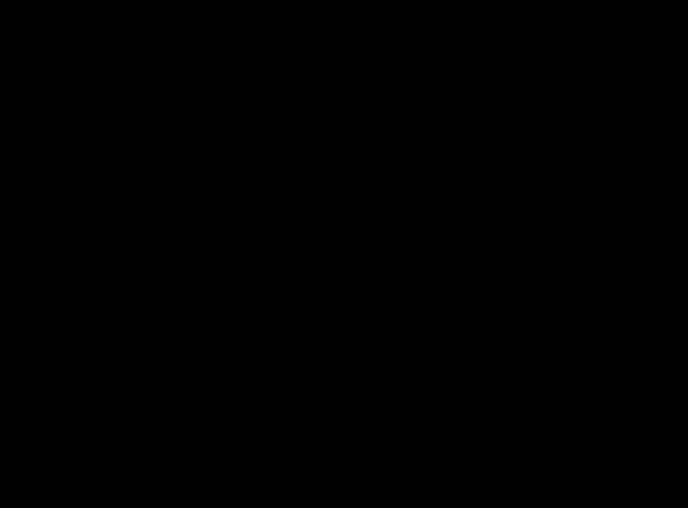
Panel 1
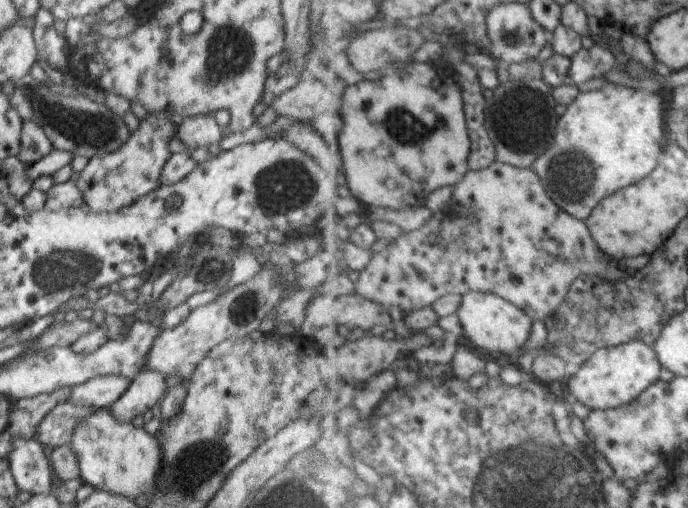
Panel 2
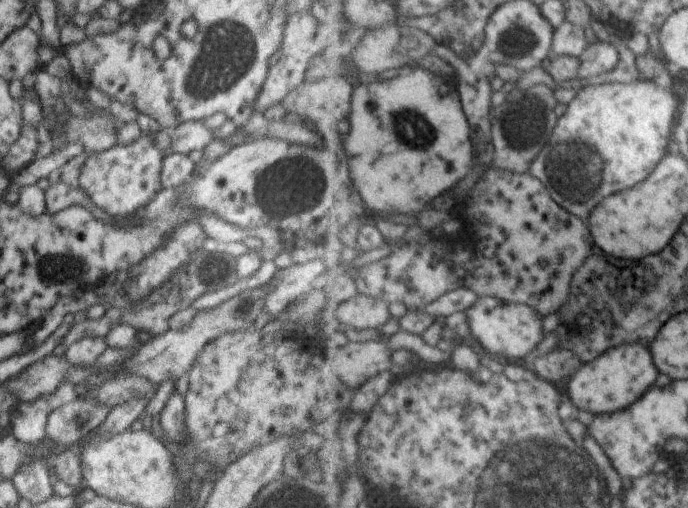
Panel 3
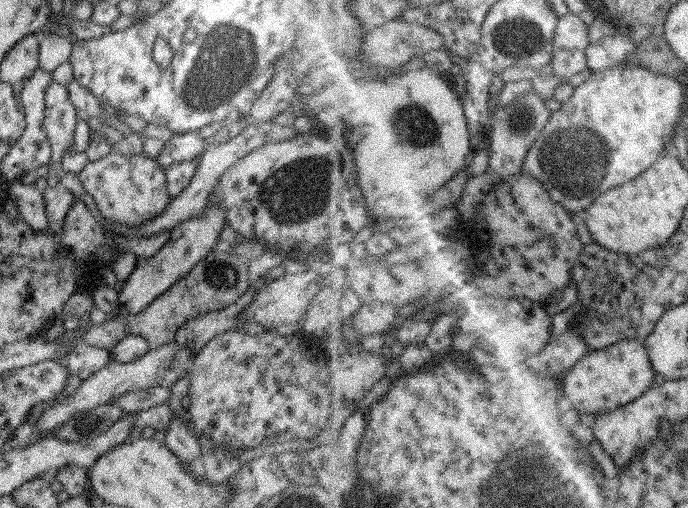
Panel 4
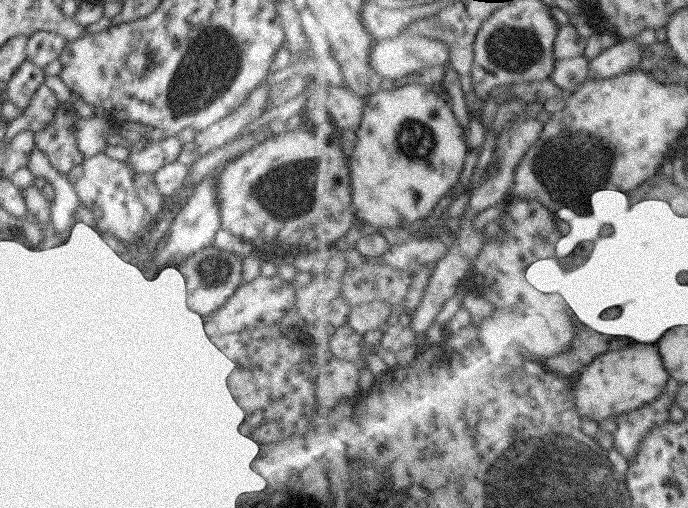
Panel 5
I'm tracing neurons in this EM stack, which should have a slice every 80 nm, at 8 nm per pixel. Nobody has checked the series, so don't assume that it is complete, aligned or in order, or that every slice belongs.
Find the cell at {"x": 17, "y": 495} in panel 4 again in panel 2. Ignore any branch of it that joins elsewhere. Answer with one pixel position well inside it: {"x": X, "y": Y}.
{"x": 31, "y": 470}

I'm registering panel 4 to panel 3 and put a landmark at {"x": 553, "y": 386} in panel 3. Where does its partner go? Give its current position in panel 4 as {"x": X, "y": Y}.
{"x": 548, "y": 382}

